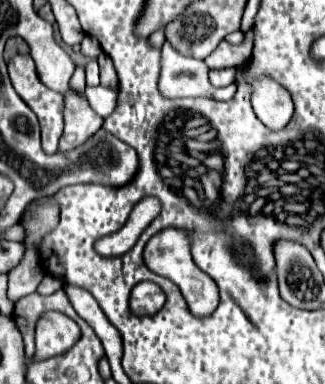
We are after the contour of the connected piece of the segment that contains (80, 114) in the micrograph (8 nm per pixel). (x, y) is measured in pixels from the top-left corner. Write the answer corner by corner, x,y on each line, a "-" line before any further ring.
69,90
65,94
65,130
61,134
57,152
67,152
81,146
101,128
101,124
103,118
91,110
85,96

